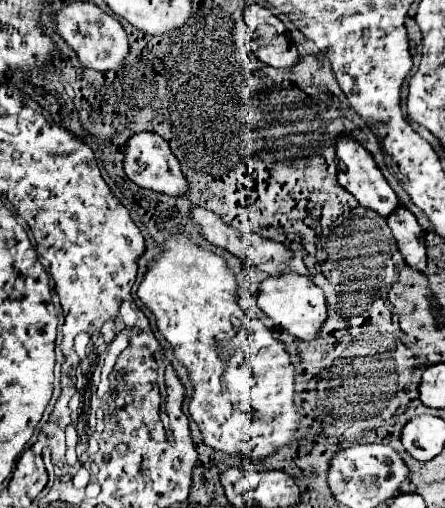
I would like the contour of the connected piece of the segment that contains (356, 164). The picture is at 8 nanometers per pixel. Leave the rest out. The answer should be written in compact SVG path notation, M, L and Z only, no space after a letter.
M348 137L338 139L338 143L336 143L336 165L338 165L338 181L340 181L340 185L344 189L348 189L362 207L368 207L368 209L376 211L382 217L388 217L398 209L400 201L398 201L396 193L388 185L382 171L376 167L372 155L358 141L348 139Z

